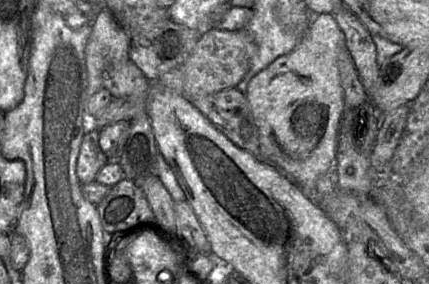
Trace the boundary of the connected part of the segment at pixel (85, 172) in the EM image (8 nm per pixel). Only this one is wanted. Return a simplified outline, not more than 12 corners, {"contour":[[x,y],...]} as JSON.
{"contour":[[99,131],[83,137],[76,162],[81,184],[95,180],[108,162]]}

